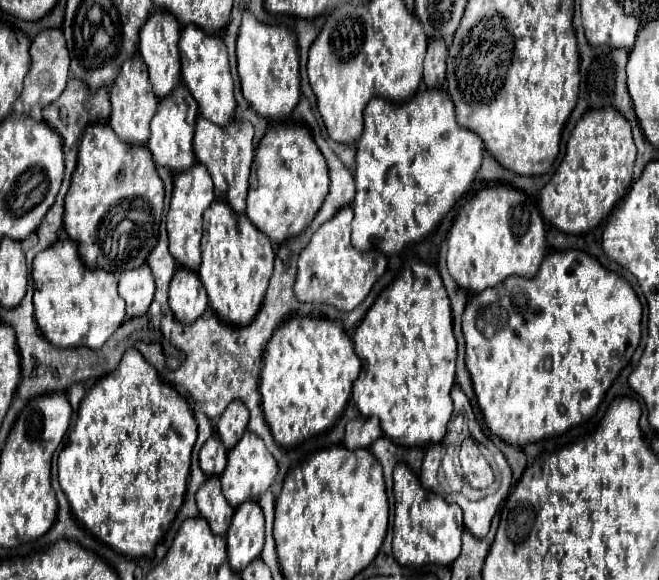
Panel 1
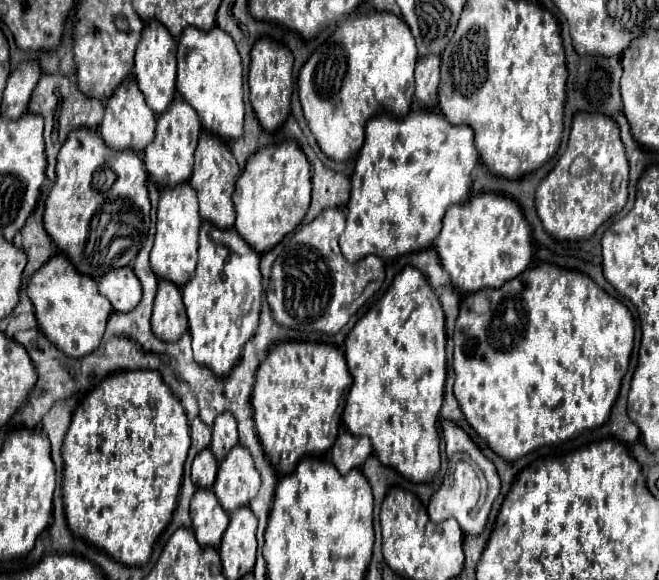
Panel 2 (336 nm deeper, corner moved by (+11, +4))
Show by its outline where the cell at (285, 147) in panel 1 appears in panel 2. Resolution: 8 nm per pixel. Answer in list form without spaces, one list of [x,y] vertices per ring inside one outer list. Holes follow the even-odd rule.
[[[294,139],[258,149],[246,161],[244,173],[236,181],[234,227],[258,253],[264,253],[298,227],[298,223],[304,219],[304,213],[308,211],[310,193],[312,167]]]

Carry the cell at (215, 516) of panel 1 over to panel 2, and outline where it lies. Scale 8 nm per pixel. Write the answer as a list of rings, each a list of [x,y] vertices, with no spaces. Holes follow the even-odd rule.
[[[198,489],[192,497],[190,505],[192,515],[192,529],[196,533],[196,539],[200,545],[220,545],[220,537],[224,535],[224,529],[228,527],[228,513],[224,513],[222,505],[216,501],[216,495],[212,489]]]

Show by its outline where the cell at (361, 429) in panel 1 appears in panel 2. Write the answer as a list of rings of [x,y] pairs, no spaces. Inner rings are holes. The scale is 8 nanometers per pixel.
[[[344,433],[336,439],[332,447],[332,461],[340,473],[348,473],[348,469],[362,467],[366,457],[372,455],[372,443],[368,437],[356,437],[352,433]]]

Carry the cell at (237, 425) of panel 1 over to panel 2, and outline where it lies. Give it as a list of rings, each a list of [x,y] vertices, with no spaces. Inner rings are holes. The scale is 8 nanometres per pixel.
[[[222,413],[220,417],[216,417],[214,425],[212,425],[212,443],[210,449],[212,453],[216,453],[216,459],[222,461],[228,455],[228,449],[232,449],[232,445],[238,443],[238,431],[236,431],[236,419],[232,417],[232,413]]]

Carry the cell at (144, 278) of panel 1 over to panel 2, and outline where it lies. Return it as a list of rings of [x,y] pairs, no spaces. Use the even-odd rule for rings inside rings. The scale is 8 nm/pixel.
[[[132,267],[112,269],[100,279],[100,293],[108,297],[114,311],[132,311],[142,299],[142,285]]]

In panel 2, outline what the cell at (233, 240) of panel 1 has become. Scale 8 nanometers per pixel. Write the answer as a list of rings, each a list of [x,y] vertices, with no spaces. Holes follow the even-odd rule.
[[[210,221],[200,227],[198,267],[182,287],[182,297],[190,321],[194,359],[216,375],[230,373],[242,355],[244,345],[258,327],[262,275],[260,255],[232,229],[220,229]]]

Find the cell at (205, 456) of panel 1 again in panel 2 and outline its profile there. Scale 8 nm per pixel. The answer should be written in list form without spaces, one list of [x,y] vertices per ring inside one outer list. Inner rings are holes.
[[[204,449],[196,455],[196,459],[192,461],[192,481],[198,487],[212,487],[214,479],[216,479],[216,469],[218,469],[218,461],[214,457],[214,453],[210,449]]]

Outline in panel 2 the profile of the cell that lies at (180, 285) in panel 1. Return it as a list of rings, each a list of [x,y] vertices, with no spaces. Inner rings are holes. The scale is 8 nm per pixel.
[[[160,279],[152,313],[152,331],[162,341],[178,341],[188,329],[188,317],[182,303],[180,287]]]

